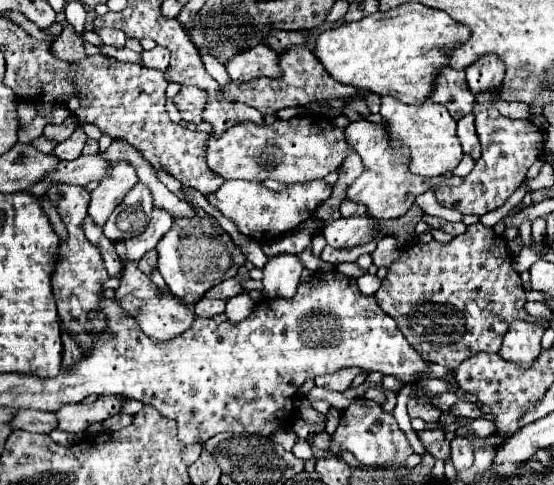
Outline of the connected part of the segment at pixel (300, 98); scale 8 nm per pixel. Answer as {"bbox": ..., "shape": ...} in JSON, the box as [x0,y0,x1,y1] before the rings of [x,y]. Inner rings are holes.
{"bbox":[221,45,359,115],"shape":[[[293,45],[287,51],[279,55],[279,67],[281,67],[281,77],[271,79],[271,77],[257,77],[247,83],[235,83],[229,81],[225,87],[221,87],[221,95],[227,101],[237,101],[245,103],[249,107],[255,107],[261,115],[271,115],[277,113],[285,107],[299,107],[307,105],[319,99],[355,99],[359,91],[355,87],[345,87],[343,83],[333,83],[329,75],[325,75],[325,69],[321,63],[317,63],[317,57],[303,45]]]}

